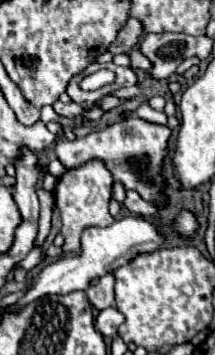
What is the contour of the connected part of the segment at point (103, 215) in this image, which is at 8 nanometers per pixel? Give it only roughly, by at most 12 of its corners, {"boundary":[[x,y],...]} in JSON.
{"boundary":[[103,160],[65,170],[53,190],[63,252],[109,226],[113,176]]}

